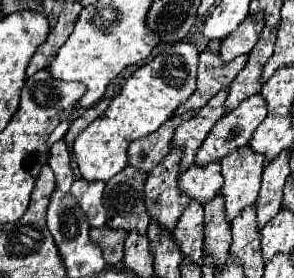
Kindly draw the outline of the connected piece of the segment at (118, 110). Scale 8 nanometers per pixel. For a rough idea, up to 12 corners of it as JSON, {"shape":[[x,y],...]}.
{"shape":[[195,44],[137,68],[73,142],[85,180],[127,166],[127,146],[195,92]]}

